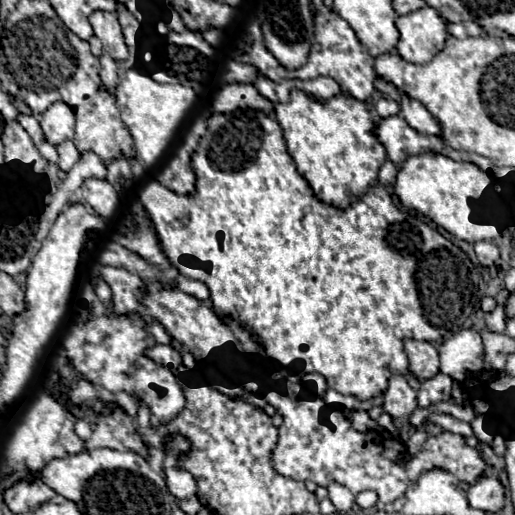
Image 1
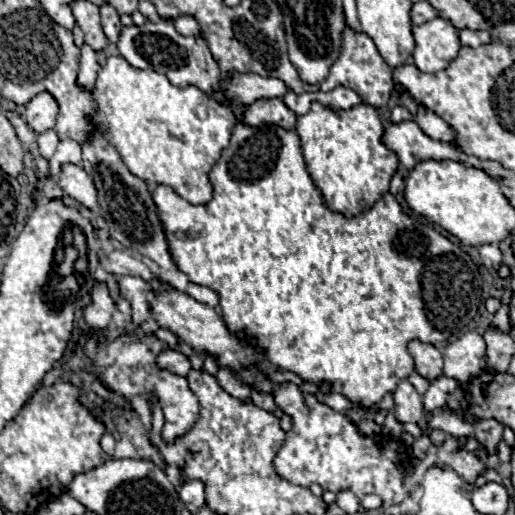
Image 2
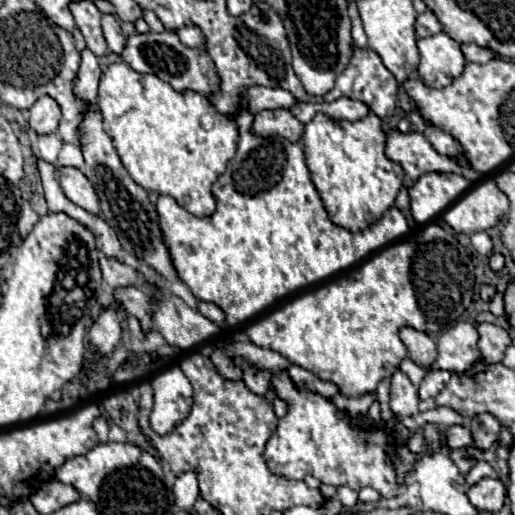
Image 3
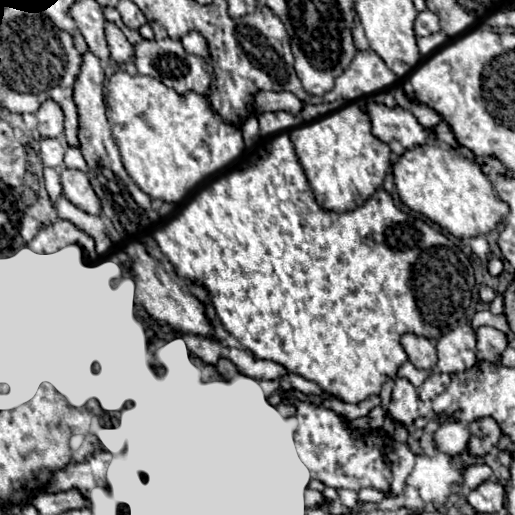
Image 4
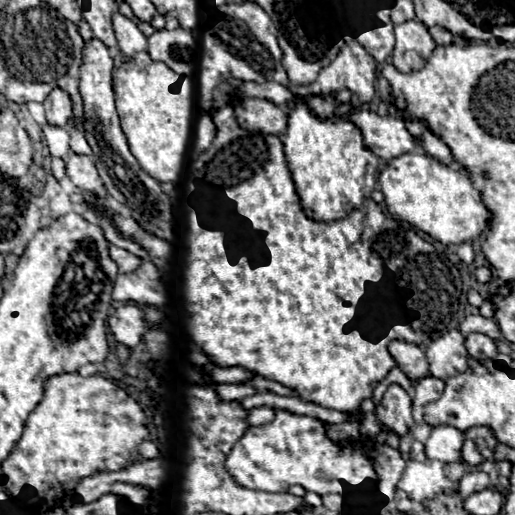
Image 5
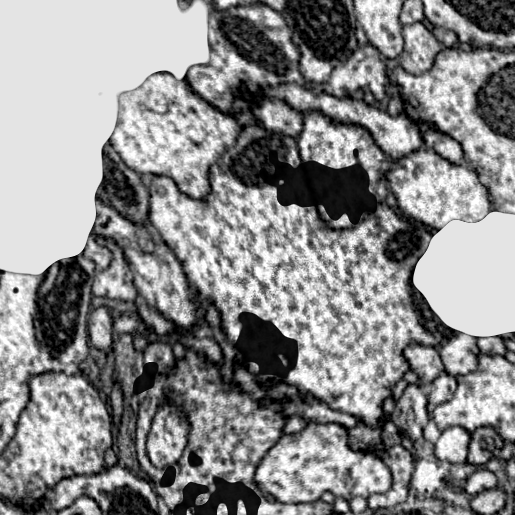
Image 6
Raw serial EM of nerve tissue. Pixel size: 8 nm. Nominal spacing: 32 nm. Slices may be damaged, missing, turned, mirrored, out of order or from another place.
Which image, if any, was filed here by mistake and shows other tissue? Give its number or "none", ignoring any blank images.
none

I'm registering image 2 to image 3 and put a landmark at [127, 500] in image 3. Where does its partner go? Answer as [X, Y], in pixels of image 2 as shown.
[133, 512]

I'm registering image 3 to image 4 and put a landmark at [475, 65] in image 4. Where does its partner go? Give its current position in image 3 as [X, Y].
[493, 95]

